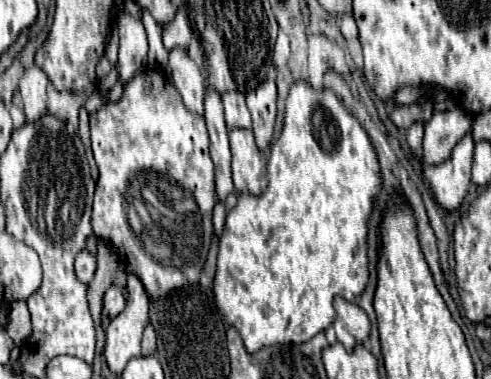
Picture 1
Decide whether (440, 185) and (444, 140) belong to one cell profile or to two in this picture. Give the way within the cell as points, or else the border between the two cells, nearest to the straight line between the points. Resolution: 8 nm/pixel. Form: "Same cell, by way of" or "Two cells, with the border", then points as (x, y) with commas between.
Two cells, with the border (423, 164), (438, 166), (445, 162), (451, 155), (455, 144), (462, 140), (465, 134), (468, 134), (470, 131)

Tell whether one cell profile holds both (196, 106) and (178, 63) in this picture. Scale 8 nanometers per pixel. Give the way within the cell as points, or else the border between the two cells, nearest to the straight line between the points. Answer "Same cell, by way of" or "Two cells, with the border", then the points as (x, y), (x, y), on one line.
Same cell, by way of (199, 94)

